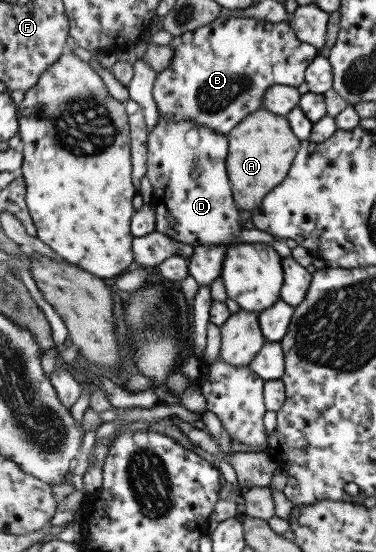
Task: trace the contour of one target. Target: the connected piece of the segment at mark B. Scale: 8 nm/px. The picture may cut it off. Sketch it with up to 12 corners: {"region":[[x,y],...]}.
{"region":[[220,16],[174,37],[153,98],[227,135],[319,48],[289,21]]}

